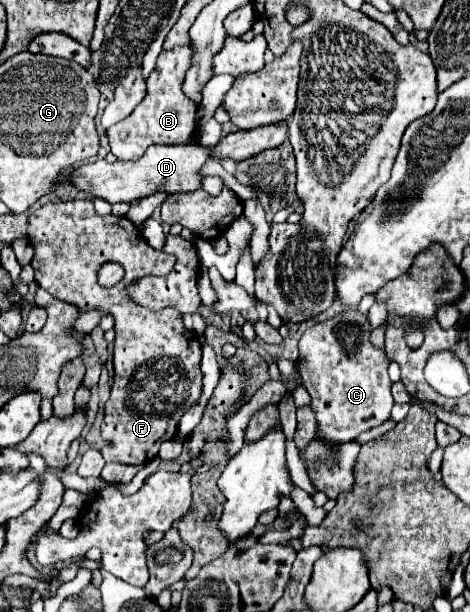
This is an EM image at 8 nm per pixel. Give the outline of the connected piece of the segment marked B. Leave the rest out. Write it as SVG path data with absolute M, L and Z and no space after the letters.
M179 47L159 53L157 65L147 77L147 95L141 101L141 105L135 107L135 111L129 117L107 129L111 153L117 159L121 161L139 159L149 145L157 145L157 143L181 145L193 141L197 105L191 103L191 99L181 91L185 73L191 67L191 53L193 53L191 47Z

